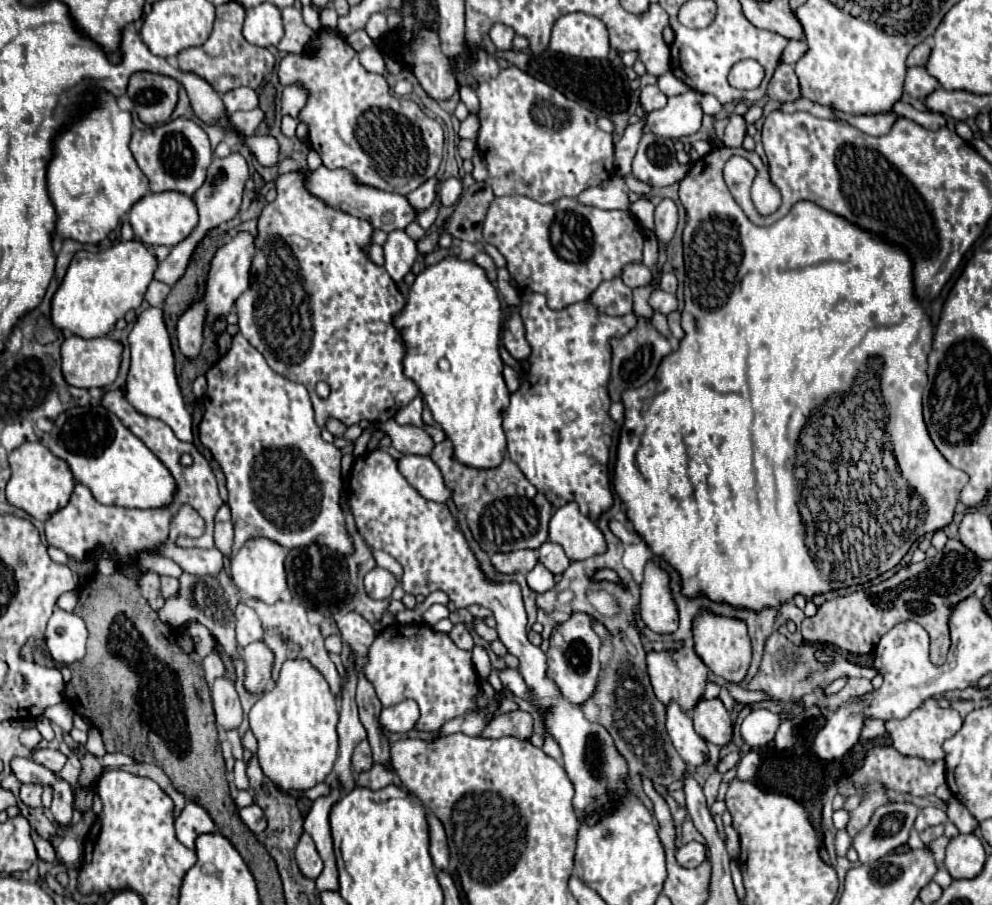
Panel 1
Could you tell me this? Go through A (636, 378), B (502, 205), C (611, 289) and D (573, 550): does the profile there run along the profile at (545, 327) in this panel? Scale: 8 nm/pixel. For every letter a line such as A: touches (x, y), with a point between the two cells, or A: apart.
A: touches (611, 356)
B: touches (548, 305)
C: touches (605, 313)
D: touches (578, 507)

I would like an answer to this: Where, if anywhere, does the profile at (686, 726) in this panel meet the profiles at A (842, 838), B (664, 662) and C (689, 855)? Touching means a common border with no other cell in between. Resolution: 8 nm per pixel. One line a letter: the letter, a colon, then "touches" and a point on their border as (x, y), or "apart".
A: apart
B: touches (679, 706)
C: apart

